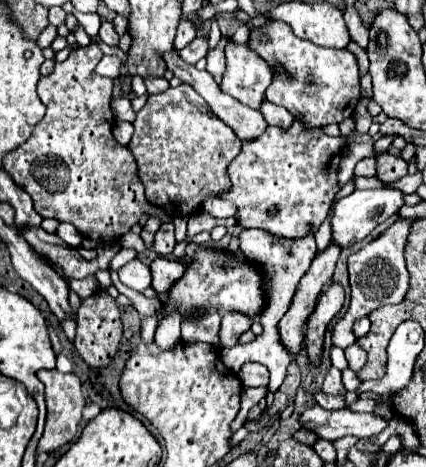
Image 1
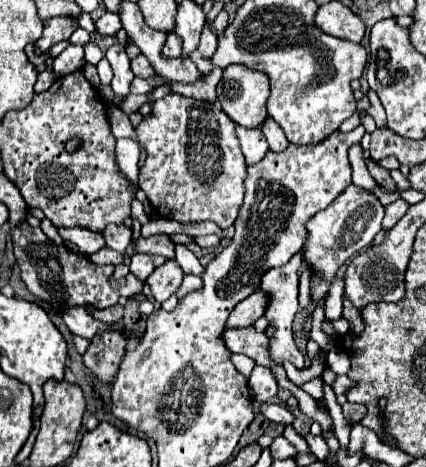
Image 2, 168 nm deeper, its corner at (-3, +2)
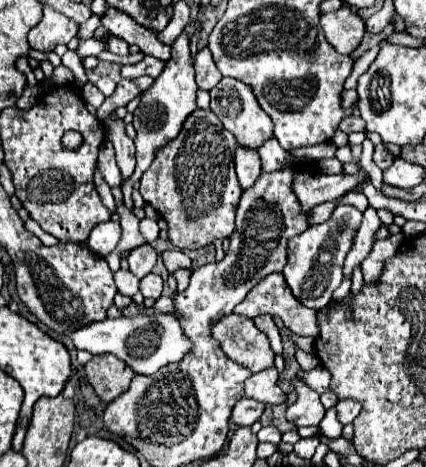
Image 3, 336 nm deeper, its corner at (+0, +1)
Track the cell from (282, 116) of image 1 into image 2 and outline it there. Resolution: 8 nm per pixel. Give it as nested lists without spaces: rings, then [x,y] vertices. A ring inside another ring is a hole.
[[[267,118],[267,122],[263,122],[261,126],[267,142],[269,142],[269,148],[275,150],[275,152],[281,152],[287,148],[287,136],[285,136],[285,130],[273,120],[273,118]]]

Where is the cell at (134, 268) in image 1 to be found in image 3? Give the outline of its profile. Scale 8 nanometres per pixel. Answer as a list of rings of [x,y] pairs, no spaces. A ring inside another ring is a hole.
[[[148,243],[142,245],[142,247],[132,249],[130,255],[126,257],[126,261],[128,261],[128,265],[130,265],[130,271],[132,271],[138,279],[146,277],[146,275],[152,271],[152,267],[156,265],[156,259],[158,259],[158,253],[156,253],[156,249],[154,249],[152,245],[148,245]]]

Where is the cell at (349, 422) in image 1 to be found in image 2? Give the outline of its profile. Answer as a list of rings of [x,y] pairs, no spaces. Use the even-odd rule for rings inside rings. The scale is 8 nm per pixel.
[[[263,404],[261,412],[263,412],[263,416],[265,416],[267,420],[277,422],[277,424],[283,424],[283,426],[287,426],[287,424],[293,424],[293,422],[295,422],[293,412],[291,412],[291,410],[287,410],[285,406],[277,406],[277,404]]]

